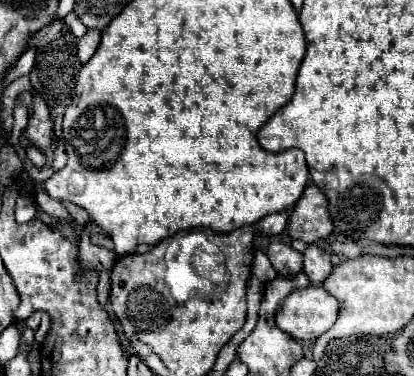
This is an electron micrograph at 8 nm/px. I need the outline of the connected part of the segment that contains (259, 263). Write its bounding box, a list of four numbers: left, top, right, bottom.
[252,250,276,284]

